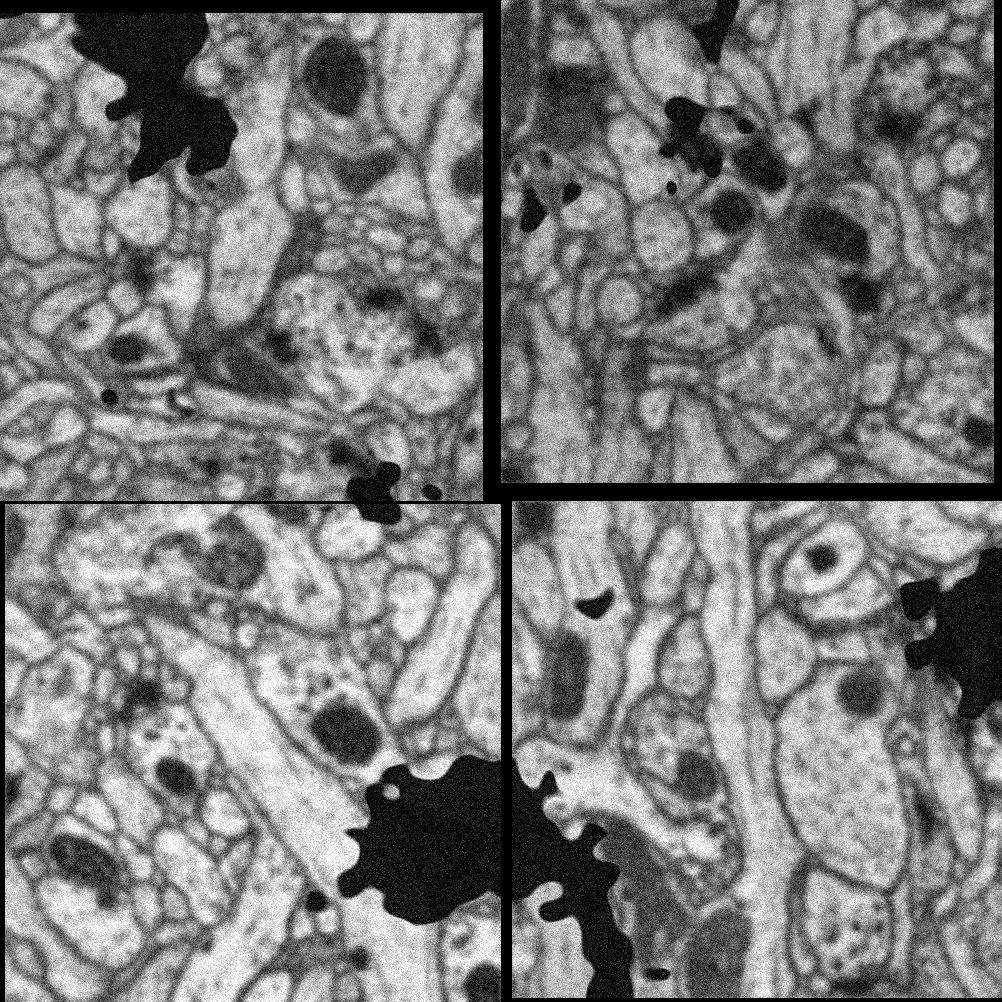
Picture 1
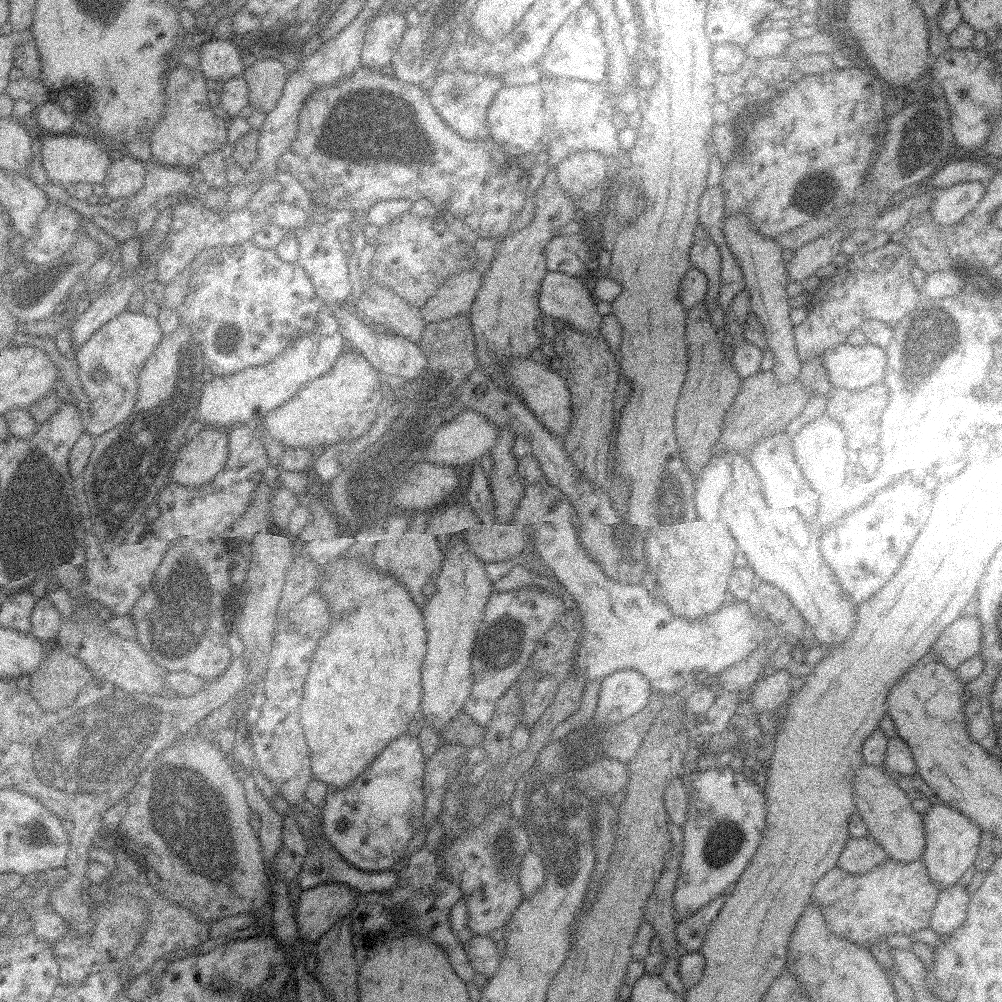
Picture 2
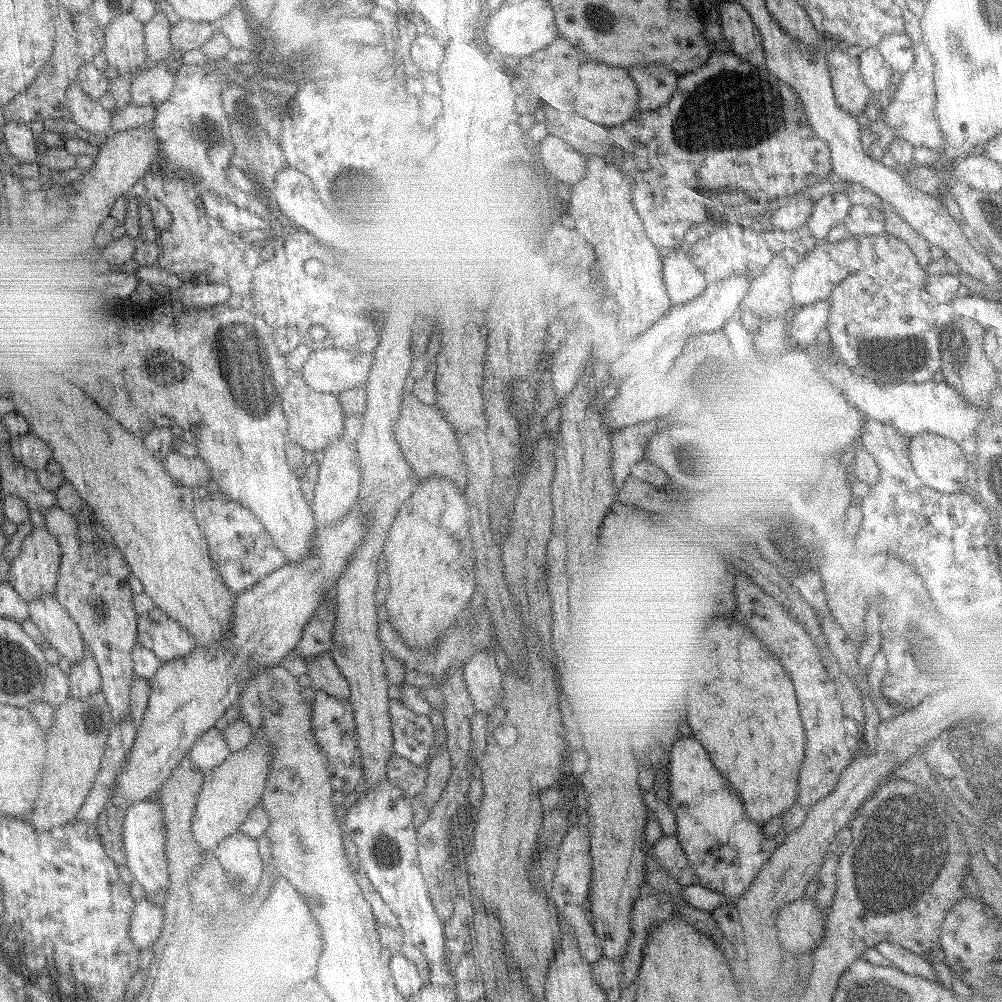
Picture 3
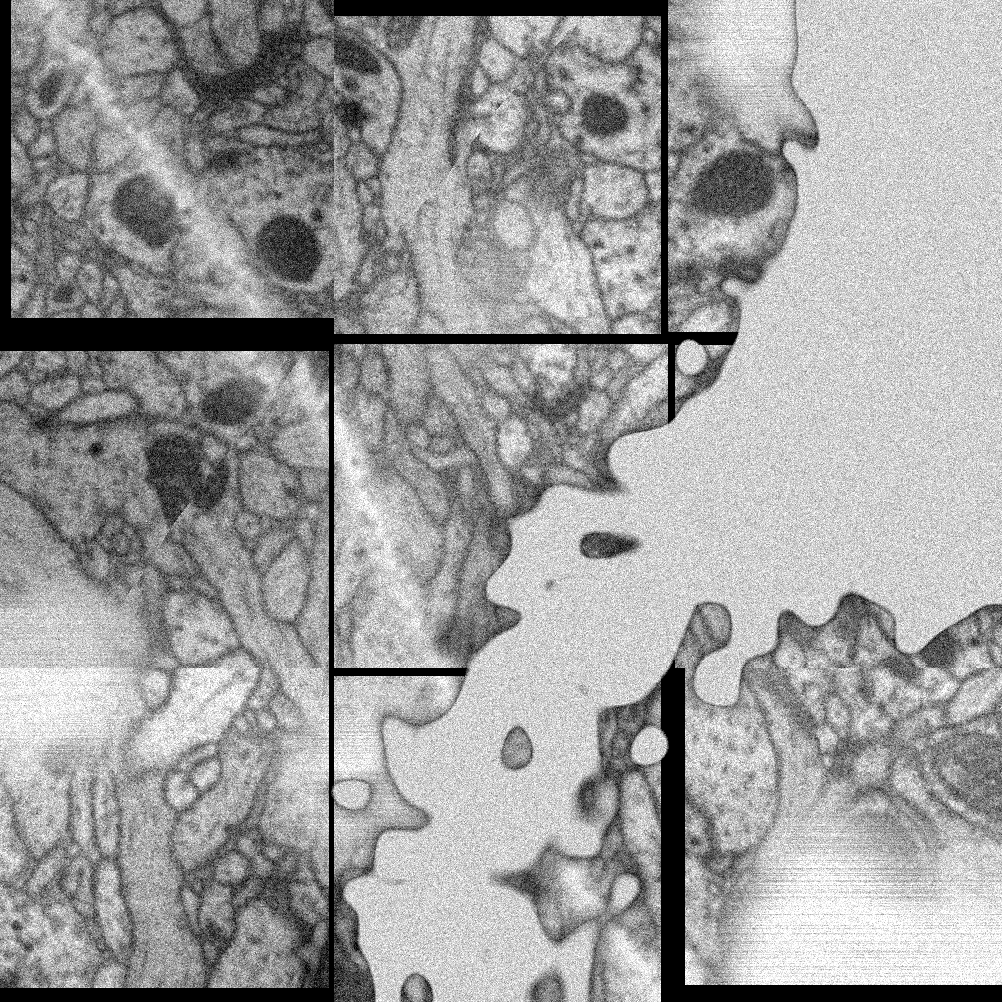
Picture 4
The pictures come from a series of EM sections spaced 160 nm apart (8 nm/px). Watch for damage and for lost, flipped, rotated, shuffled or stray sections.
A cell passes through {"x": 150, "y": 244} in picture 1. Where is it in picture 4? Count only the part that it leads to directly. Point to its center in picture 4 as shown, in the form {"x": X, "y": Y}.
{"x": 139, "y": 41}

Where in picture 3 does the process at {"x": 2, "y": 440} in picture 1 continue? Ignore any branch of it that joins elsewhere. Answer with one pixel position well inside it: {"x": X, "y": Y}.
{"x": 122, "y": 159}

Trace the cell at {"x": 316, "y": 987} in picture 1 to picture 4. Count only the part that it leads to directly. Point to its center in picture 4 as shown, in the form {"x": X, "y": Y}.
{"x": 199, "y": 833}

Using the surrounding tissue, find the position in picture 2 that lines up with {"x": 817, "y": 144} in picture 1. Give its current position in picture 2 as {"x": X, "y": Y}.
{"x": 365, "y": 34}

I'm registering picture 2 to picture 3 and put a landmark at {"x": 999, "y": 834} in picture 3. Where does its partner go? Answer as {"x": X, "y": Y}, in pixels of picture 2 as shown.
{"x": 105, "y": 808}

